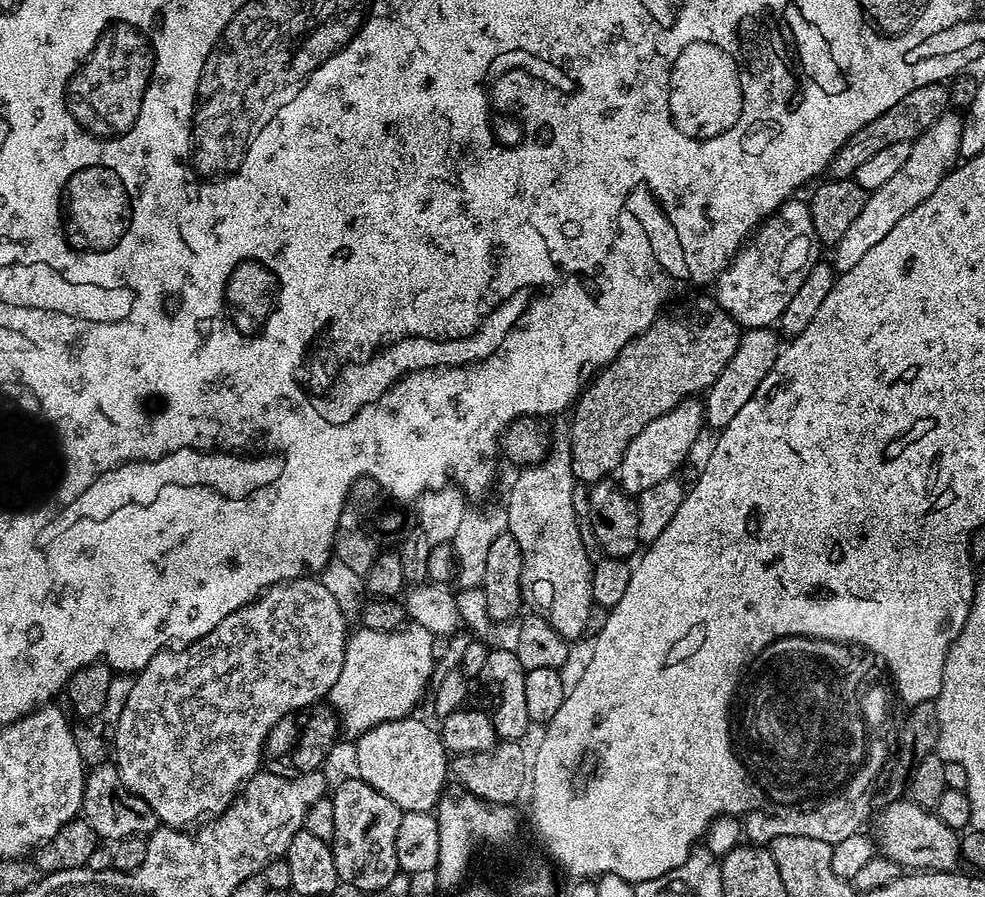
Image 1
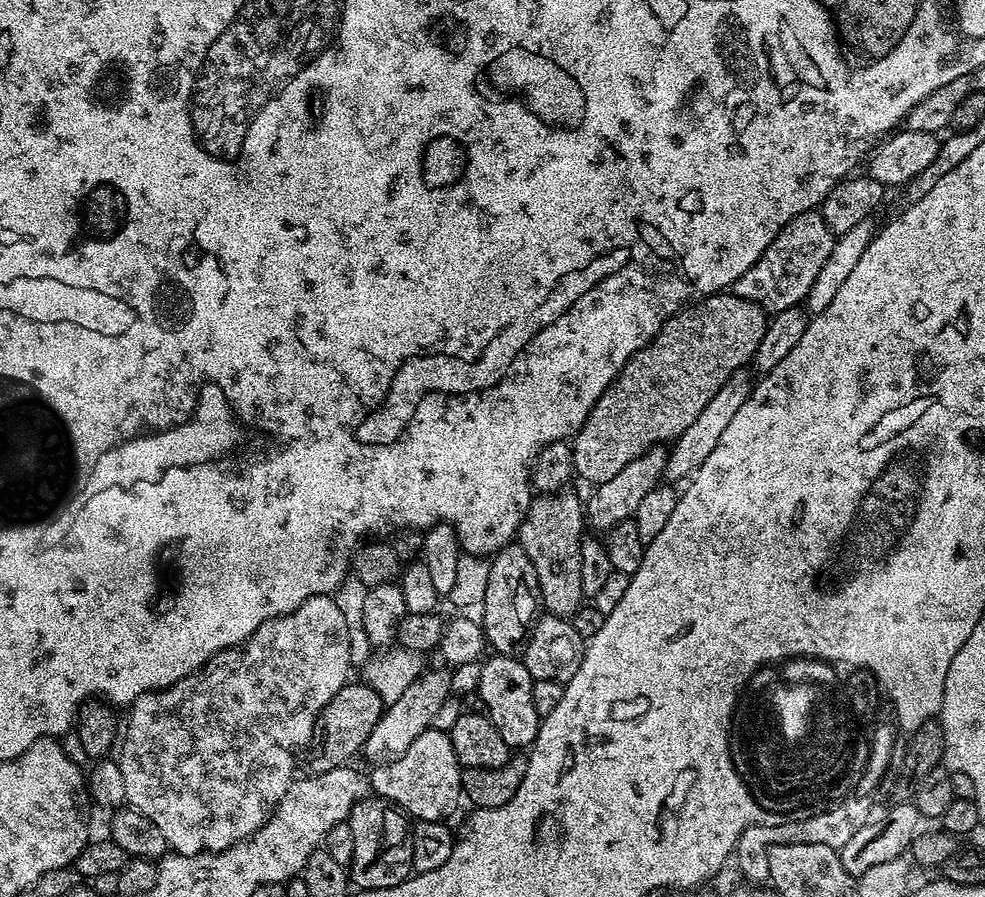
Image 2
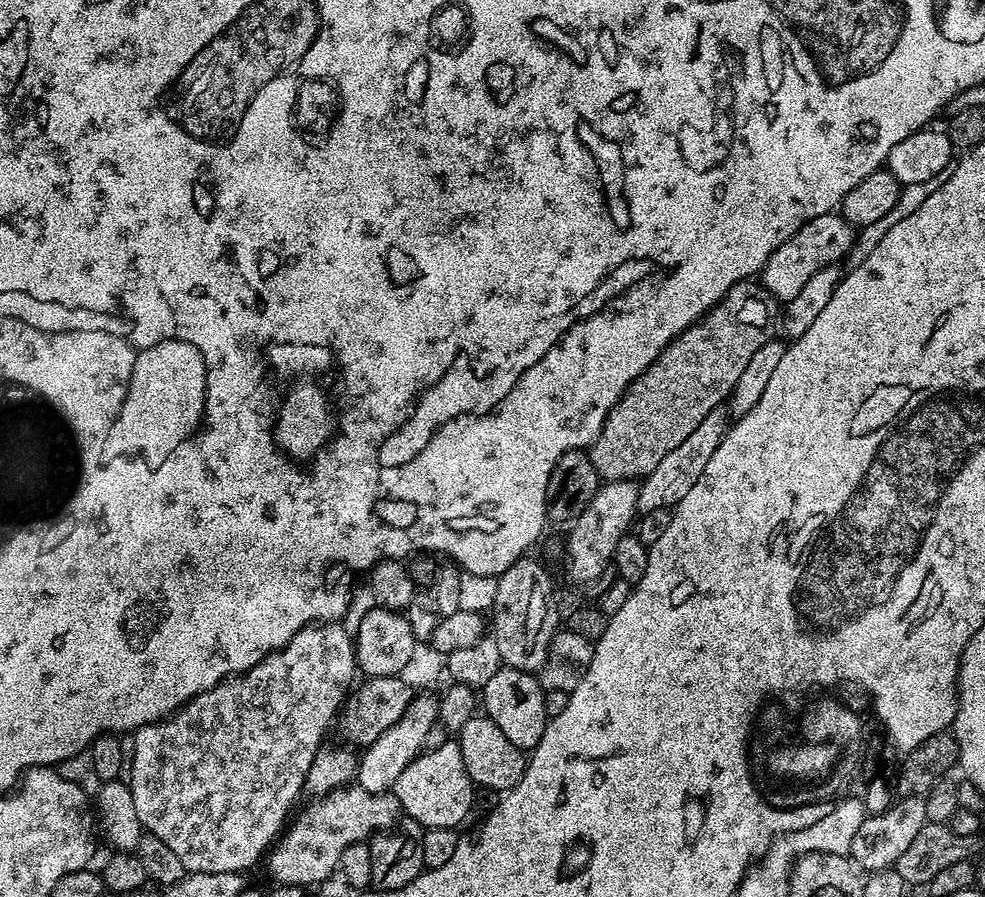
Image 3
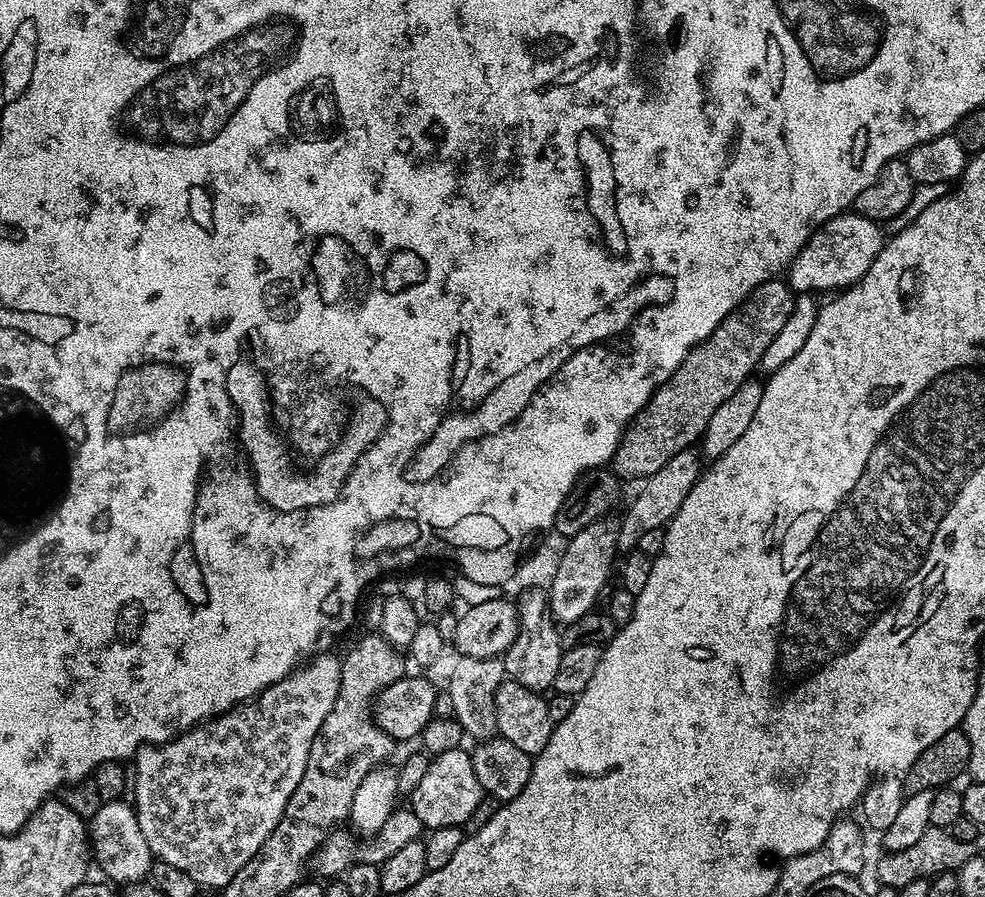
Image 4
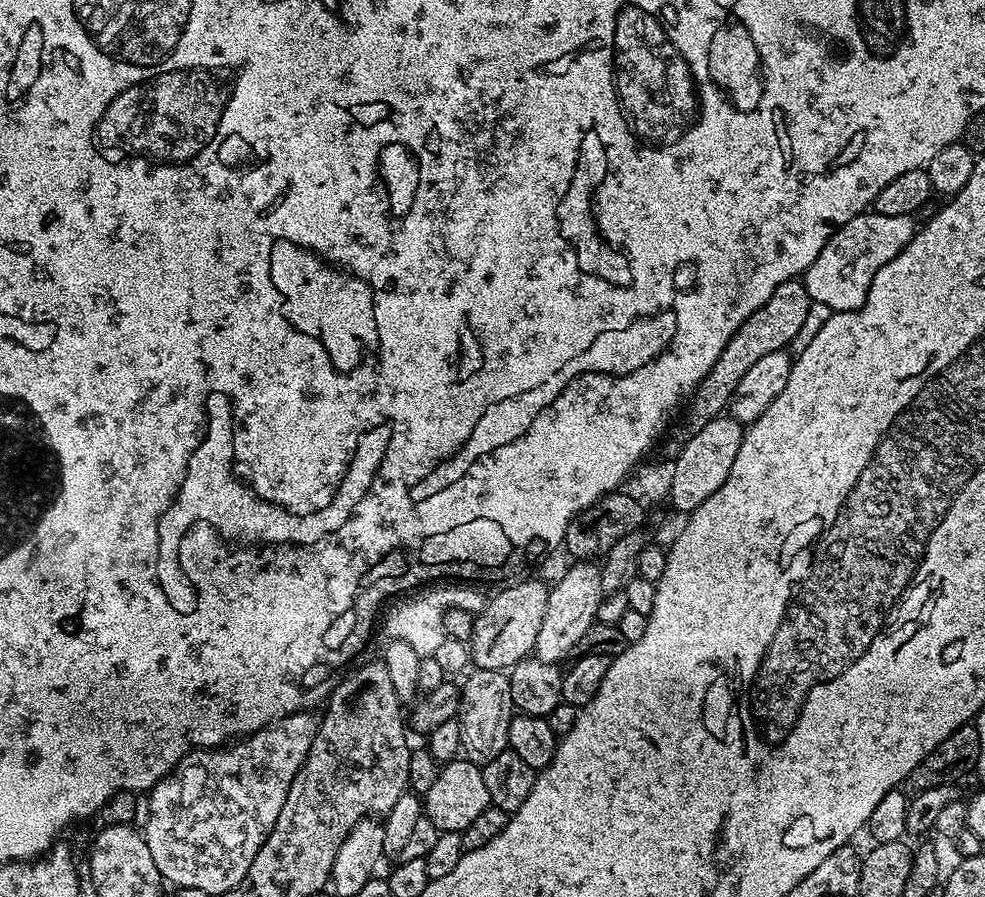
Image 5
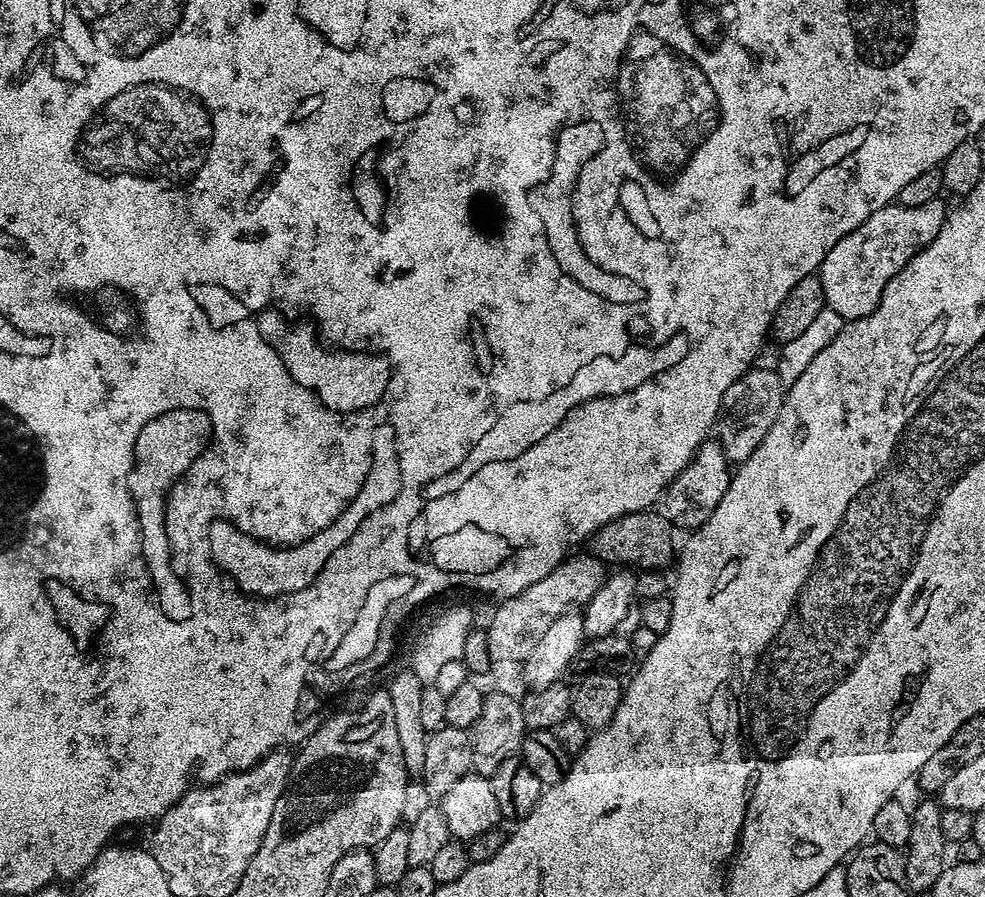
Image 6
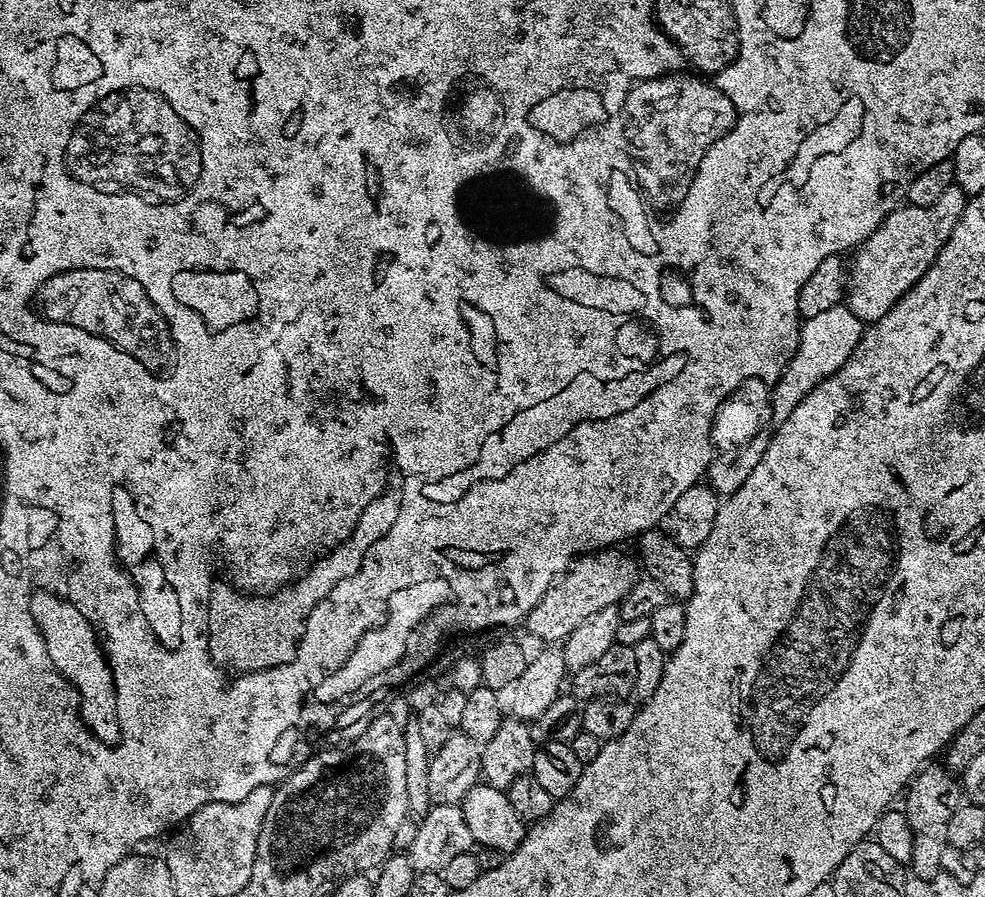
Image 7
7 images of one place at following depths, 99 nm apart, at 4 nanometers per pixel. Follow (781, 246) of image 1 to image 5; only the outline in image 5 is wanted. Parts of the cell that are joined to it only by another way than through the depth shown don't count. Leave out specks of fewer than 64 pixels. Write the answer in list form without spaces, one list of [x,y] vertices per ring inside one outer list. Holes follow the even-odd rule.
[[[875,210],[859,212],[850,222],[840,225],[822,246],[822,254],[810,262],[802,277],[812,302],[822,302],[830,311],[858,310],[866,302],[874,274],[886,266],[917,234],[918,224],[911,216],[878,214]]]

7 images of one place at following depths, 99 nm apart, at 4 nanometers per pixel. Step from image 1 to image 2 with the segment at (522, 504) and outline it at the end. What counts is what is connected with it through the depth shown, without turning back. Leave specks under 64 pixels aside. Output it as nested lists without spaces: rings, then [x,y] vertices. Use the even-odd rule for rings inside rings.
[[[572,490],[537,495],[520,523],[518,542],[526,554],[530,554],[530,562],[534,562],[538,596],[551,615],[568,618],[581,607],[583,600],[580,599],[584,596],[584,548],[580,543],[584,540],[584,528],[586,529],[586,508]]]

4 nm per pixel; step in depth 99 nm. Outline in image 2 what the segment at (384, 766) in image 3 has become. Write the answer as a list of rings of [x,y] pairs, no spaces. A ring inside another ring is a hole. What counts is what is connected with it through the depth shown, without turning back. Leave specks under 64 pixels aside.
[[[427,669],[402,692],[398,702],[385,707],[382,718],[370,730],[370,738],[366,738],[364,743],[363,759],[372,760],[371,762],[384,762],[389,758],[401,756],[427,728],[431,727],[431,722],[437,716],[437,711],[441,709],[442,704],[448,697],[451,697],[452,690],[452,672],[447,670]]]

